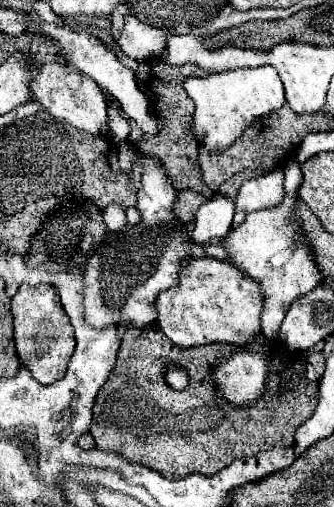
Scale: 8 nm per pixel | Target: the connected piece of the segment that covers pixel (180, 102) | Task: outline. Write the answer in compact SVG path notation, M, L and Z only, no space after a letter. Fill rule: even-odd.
M165 53L159 55L159 57L149 59L147 65L145 65L145 61L139 63L137 71L139 71L139 89L147 95L149 103L155 103L155 109L161 109L161 119L169 119L169 125L165 125L165 129L161 129L161 125L159 125L159 131L151 139L145 139L141 129L135 125L135 121L127 117L129 127L131 127L129 141L135 143L141 153L153 155L165 165L165 173L167 173L169 181L173 183L173 187L177 191L191 189L195 193L205 195L207 199L213 197L213 191L201 179L201 169L197 169L197 141L191 133L195 104L193 99L187 95L187 91L183 89L183 83L185 83L187 77L205 77L205 75L209 75L209 71L205 71L197 65L171 67L165 61Z

